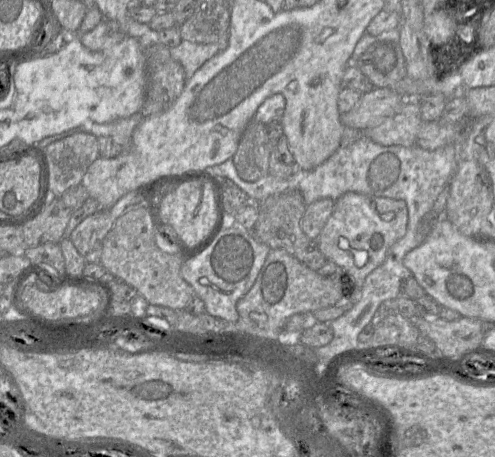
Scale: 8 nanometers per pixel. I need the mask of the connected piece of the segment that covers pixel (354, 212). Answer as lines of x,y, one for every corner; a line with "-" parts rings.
347,192
336,200
333,213
328,218
318,239
319,250
345,272
346,293
342,302
312,312
314,322
331,322
360,299
365,278
383,264
391,246
407,231
408,208
405,201

